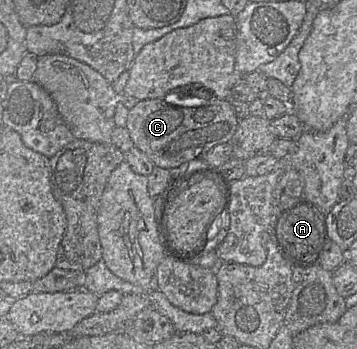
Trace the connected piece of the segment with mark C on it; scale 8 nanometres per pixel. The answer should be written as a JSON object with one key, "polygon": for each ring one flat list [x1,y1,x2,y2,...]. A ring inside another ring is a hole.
{"polygon":[[188,84,170,90,162,98,139,101,128,112,126,128,134,146,145,153,156,167,171,170,191,160,202,158,219,144,230,142,238,123,229,99,217,98,201,84]]}

